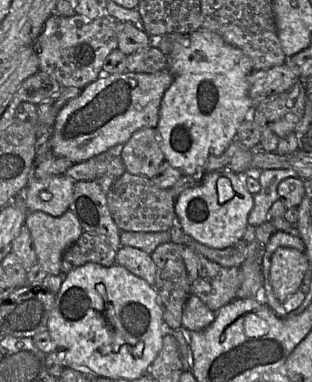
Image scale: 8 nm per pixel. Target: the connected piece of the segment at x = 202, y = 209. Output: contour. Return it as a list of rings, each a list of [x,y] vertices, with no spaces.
[[[216,170],[207,173],[201,184],[183,191],[174,201],[176,222],[196,242],[214,249],[224,249],[243,239],[254,195],[246,187],[247,175]]]

